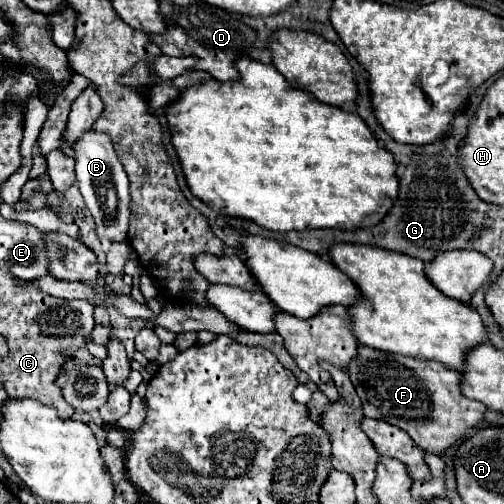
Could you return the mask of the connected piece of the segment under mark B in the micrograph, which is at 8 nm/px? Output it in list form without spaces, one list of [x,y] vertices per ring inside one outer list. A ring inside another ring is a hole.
[[[86,131],[80,135],[76,143],[72,143],[74,161],[76,161],[76,183],[80,193],[96,221],[96,233],[100,239],[108,241],[124,241],[128,237],[128,221],[130,221],[130,191],[128,177],[118,161],[112,139],[98,131]]]

